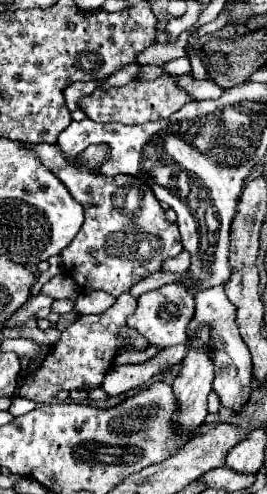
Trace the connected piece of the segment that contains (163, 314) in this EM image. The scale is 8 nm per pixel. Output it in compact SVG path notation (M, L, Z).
M171 283L171 285L165 285L157 291L143 293L137 301L139 301L139 307L137 307L135 315L131 315L127 319L129 327L137 329L151 345L169 347L169 345L177 345L177 343L187 343L185 329L187 329L189 321L193 319L193 309L195 309L193 295L187 287Z

